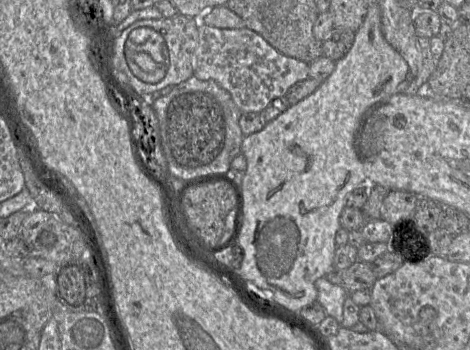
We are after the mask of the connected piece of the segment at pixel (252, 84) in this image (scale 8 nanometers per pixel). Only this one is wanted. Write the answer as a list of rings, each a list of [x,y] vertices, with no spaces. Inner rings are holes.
[[[198,21],[198,41],[197,41],[197,47],[194,51],[194,75],[200,80],[216,81],[221,87],[223,87],[231,95],[234,103],[242,112],[260,113],[271,103],[271,101],[273,101],[278,97],[285,96],[286,92],[293,84],[308,78],[309,64],[301,60],[281,54],[276,49],[274,49],[261,35],[246,27],[240,29],[222,29],[222,28],[209,26],[204,23],[200,23]]]

